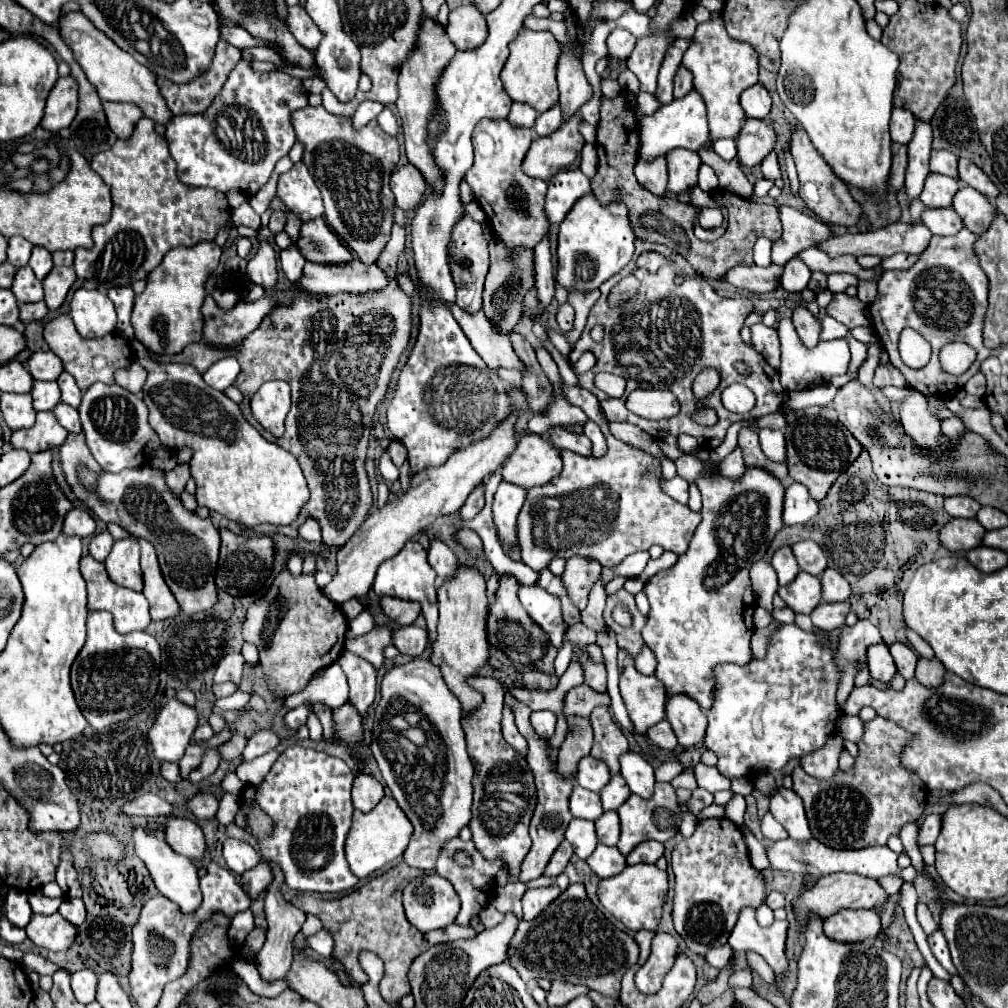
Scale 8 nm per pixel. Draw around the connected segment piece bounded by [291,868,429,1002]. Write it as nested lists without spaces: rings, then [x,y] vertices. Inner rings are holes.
[[[391,868],[343,898],[321,900],[311,894],[297,894],[291,900],[303,912],[317,916],[323,922],[323,928],[331,932],[331,936],[335,940],[333,956],[345,966],[345,970],[353,982],[357,982],[357,984],[367,982],[367,974],[361,970],[361,966],[357,962],[357,954],[361,950],[371,950],[371,952],[379,954],[379,958],[385,962],[385,976],[379,982],[379,990],[387,1002],[399,1002],[405,994],[411,992],[411,986],[407,980],[409,966],[419,954],[423,954],[429,948],[423,934],[417,928],[413,928],[409,924],[409,920],[405,918],[403,904],[401,904],[403,886],[399,884],[401,876],[407,876],[407,868],[397,868],[397,870]],[[389,880],[393,882],[391,886],[389,886]]]

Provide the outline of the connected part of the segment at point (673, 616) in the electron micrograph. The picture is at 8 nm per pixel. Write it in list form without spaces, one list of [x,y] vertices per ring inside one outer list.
[[[749,466],[741,480],[731,480],[727,476],[717,474],[717,476],[699,476],[695,482],[703,496],[703,508],[701,508],[703,520],[697,526],[687,552],[679,556],[677,564],[657,572],[645,584],[645,592],[649,598],[649,620],[641,634],[645,644],[653,650],[657,658],[655,676],[663,682],[667,696],[685,694],[697,700],[703,710],[709,710],[713,690],[713,666],[721,662],[747,664],[753,656],[751,636],[755,632],[753,626],[755,596],[749,580],[749,568],[757,560],[765,558],[771,540],[783,528],[781,512],[783,512],[785,486],[771,472],[755,466]]]

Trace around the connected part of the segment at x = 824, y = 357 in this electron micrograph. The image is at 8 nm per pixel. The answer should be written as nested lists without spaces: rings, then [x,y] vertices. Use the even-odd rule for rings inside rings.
[[[789,318],[779,320],[777,326],[779,332],[779,342],[781,342],[781,384],[785,390],[809,390],[815,386],[829,384],[833,376],[841,376],[847,372],[851,352],[849,352],[849,342],[847,338],[835,338],[835,340],[823,340],[819,342],[813,350],[805,348],[793,328],[793,322]]]

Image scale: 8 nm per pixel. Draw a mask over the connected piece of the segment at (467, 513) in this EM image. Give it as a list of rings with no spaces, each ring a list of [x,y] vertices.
[[[479,484],[479,486],[475,486],[473,488],[473,492],[469,494],[469,498],[465,500],[465,504],[457,510],[457,518],[459,518],[459,522],[465,522],[465,520],[471,520],[471,518],[475,518],[481,510],[483,510],[483,506],[485,506],[485,494],[483,494],[483,486],[485,484]]]

